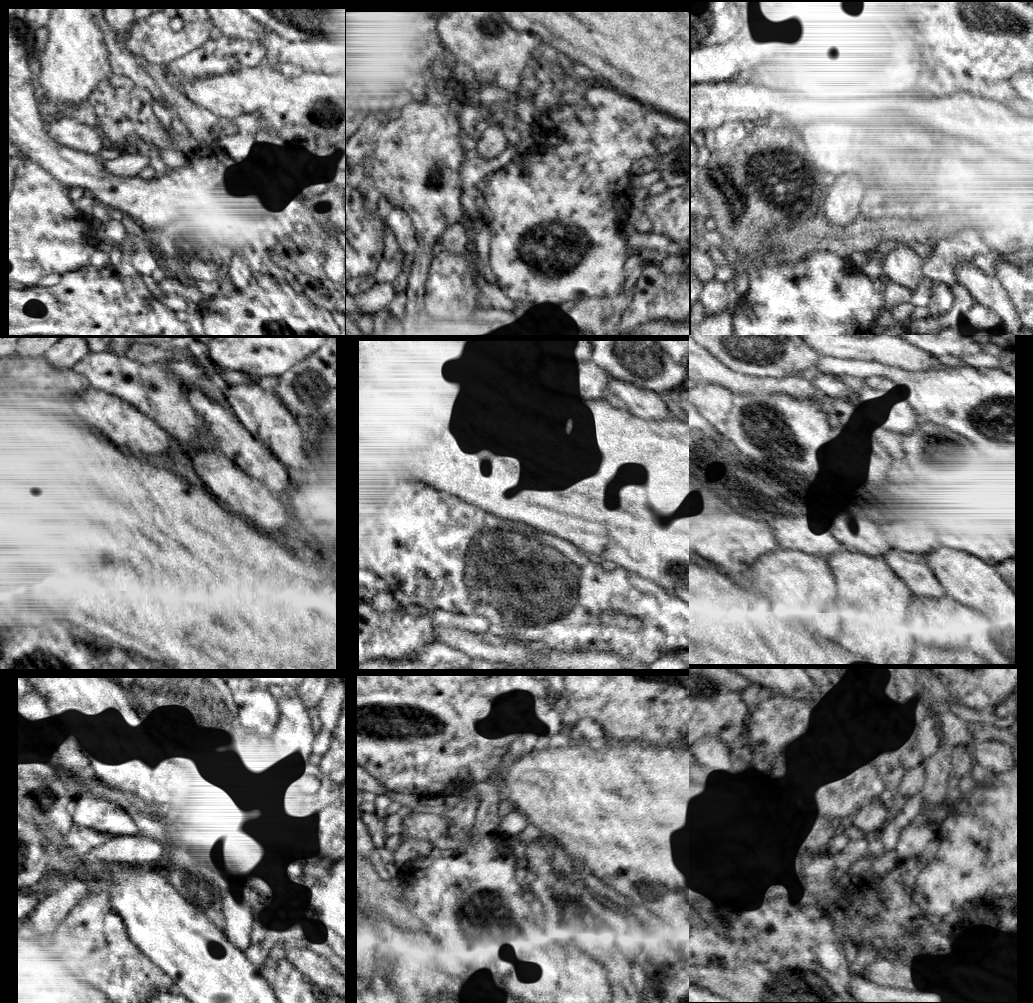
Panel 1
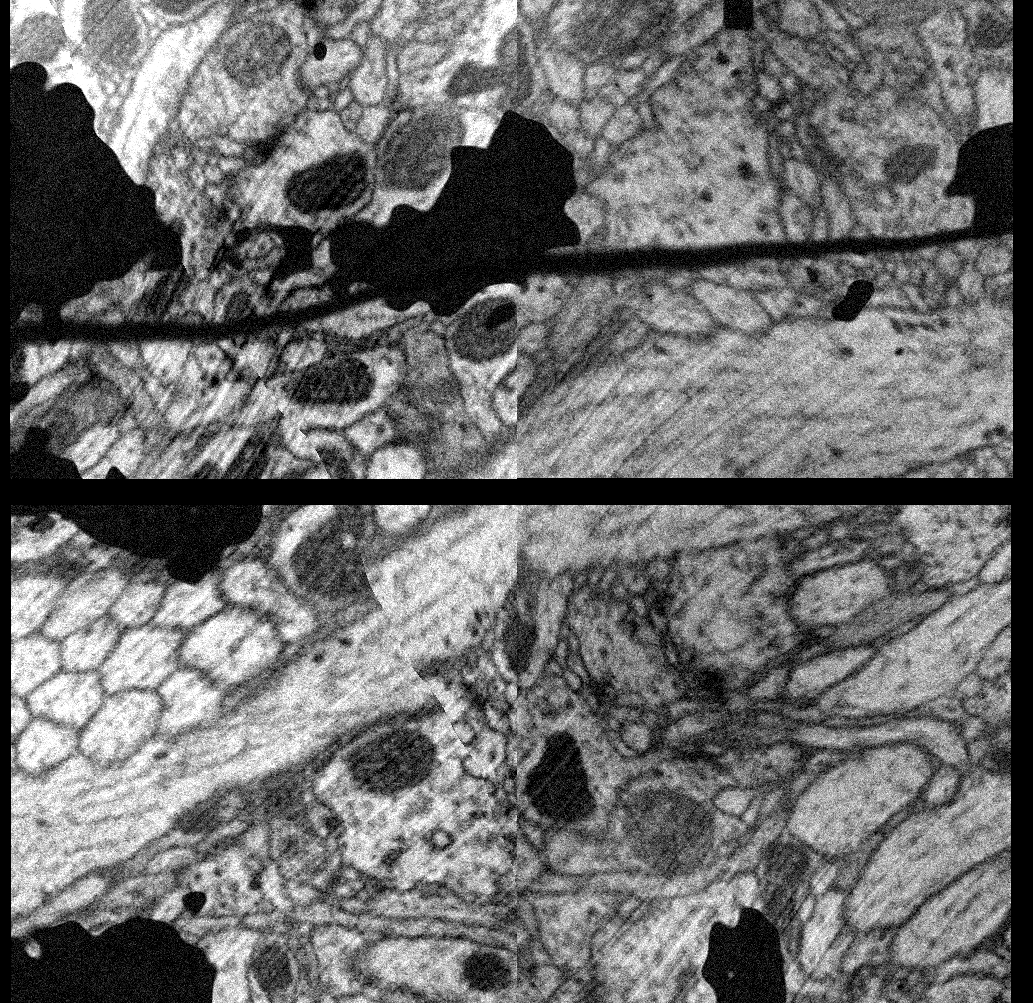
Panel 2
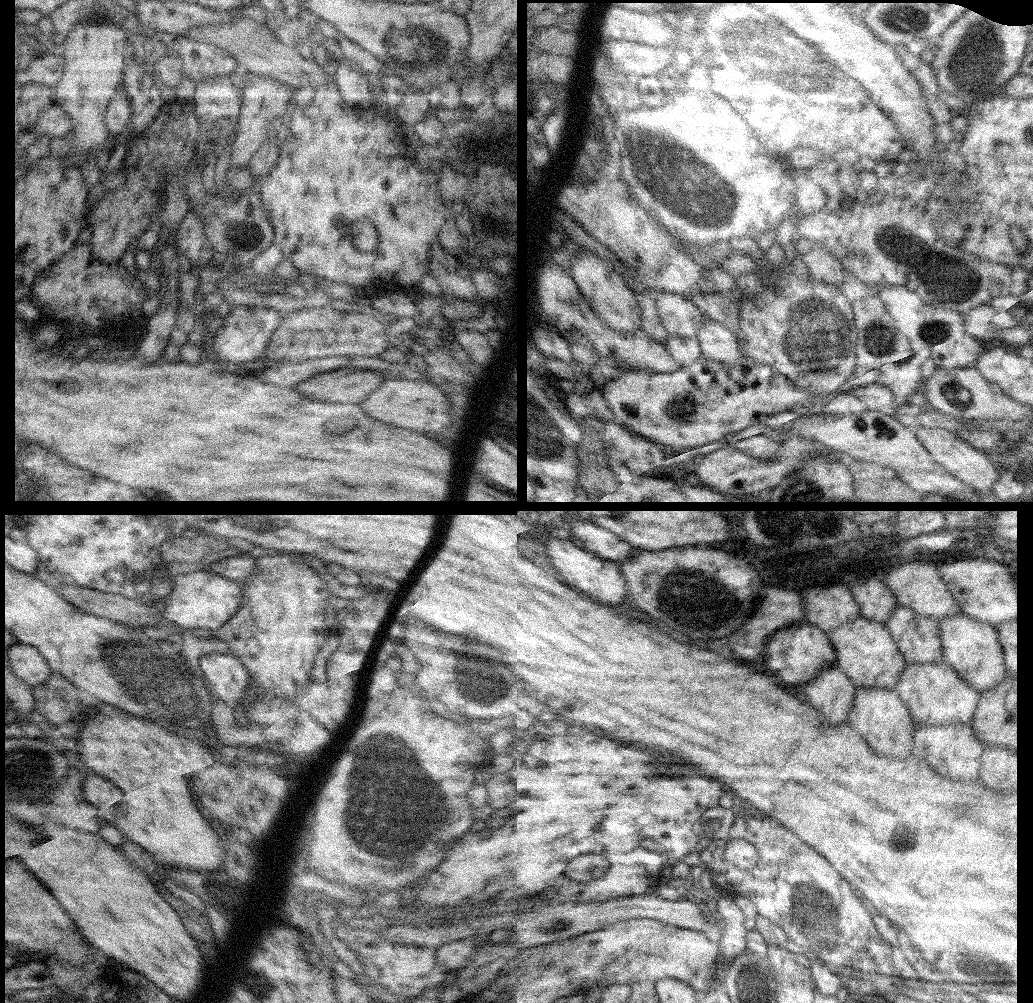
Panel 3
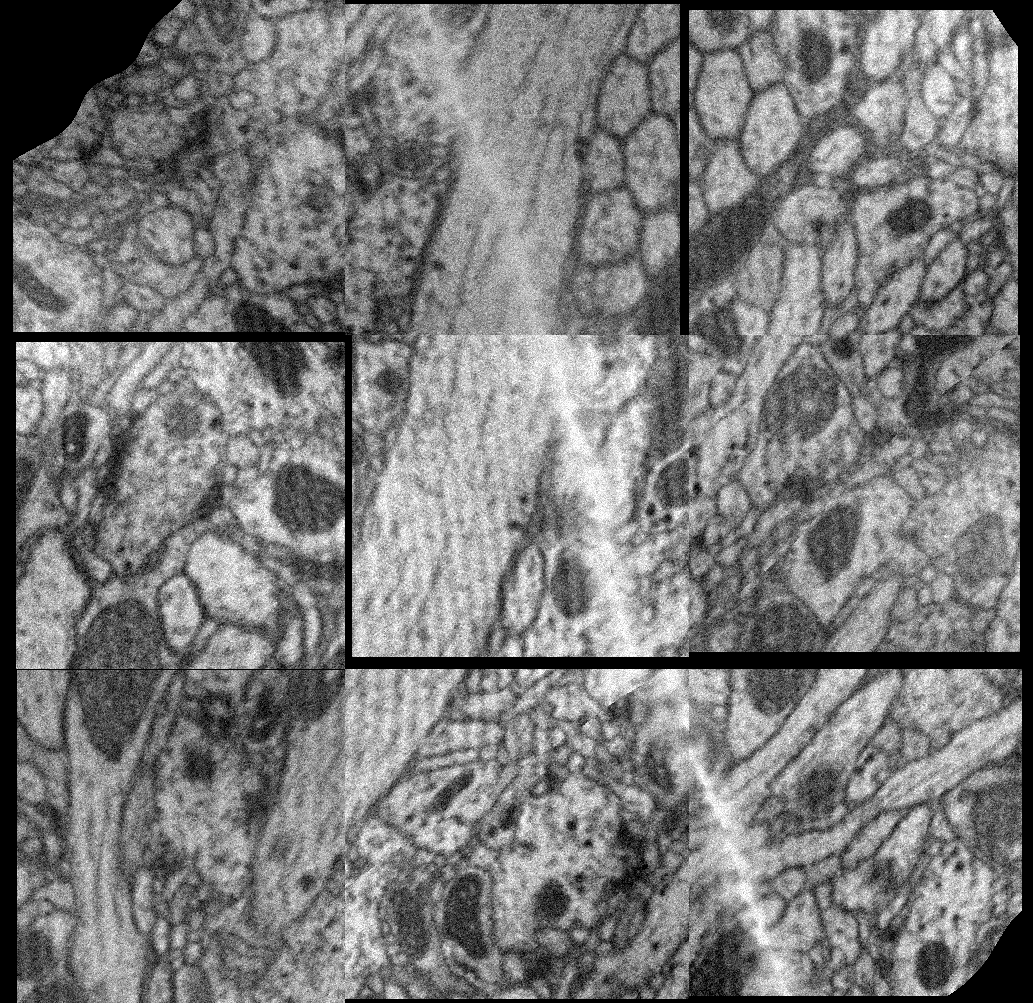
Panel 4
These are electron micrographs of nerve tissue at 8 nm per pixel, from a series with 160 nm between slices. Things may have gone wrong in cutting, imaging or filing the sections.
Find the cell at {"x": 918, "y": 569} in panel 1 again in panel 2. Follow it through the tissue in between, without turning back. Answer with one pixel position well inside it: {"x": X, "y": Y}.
{"x": 83, "y": 651}

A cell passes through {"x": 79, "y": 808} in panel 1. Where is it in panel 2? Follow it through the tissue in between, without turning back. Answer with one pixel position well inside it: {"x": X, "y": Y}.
{"x": 944, "y": 783}

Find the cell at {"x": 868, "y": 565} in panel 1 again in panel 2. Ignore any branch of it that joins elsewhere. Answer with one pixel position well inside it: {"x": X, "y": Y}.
{"x": 144, "y": 659}

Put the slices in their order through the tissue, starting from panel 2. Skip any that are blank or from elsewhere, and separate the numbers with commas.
2, 3, 4, 1

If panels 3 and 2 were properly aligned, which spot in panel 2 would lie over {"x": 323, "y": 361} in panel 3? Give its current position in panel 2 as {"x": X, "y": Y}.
{"x": 724, "y": 279}

